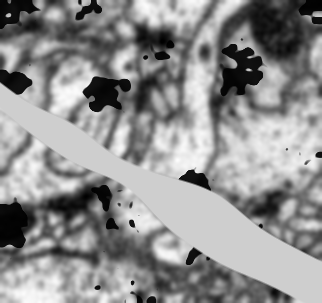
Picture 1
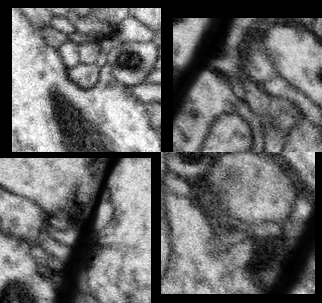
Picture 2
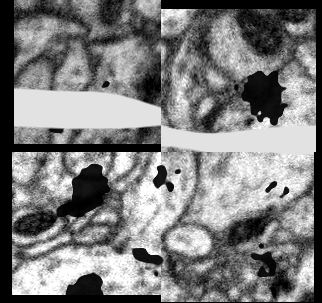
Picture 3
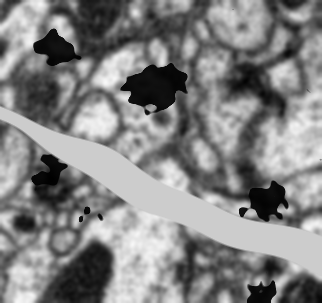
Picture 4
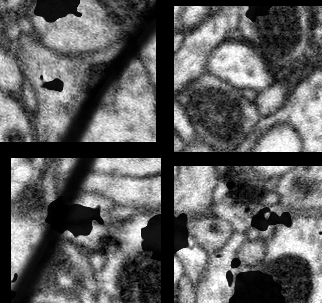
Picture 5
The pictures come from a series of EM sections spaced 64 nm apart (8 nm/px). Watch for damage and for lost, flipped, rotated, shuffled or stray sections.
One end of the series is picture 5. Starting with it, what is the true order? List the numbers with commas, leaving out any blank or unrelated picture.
5, 4, 2, 3, 1

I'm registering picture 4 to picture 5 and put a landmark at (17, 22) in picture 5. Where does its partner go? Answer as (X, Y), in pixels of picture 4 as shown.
(187, 11)

